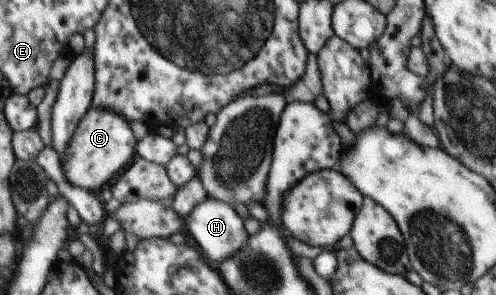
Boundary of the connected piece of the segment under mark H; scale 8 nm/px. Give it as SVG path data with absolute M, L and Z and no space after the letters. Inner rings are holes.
M207 197L206 200L198 204L195 209L184 217L187 225L188 234L198 243L203 255L214 263L221 264L228 258L237 254L248 241L249 234L244 228L244 220L231 205L216 201L214 198Z

